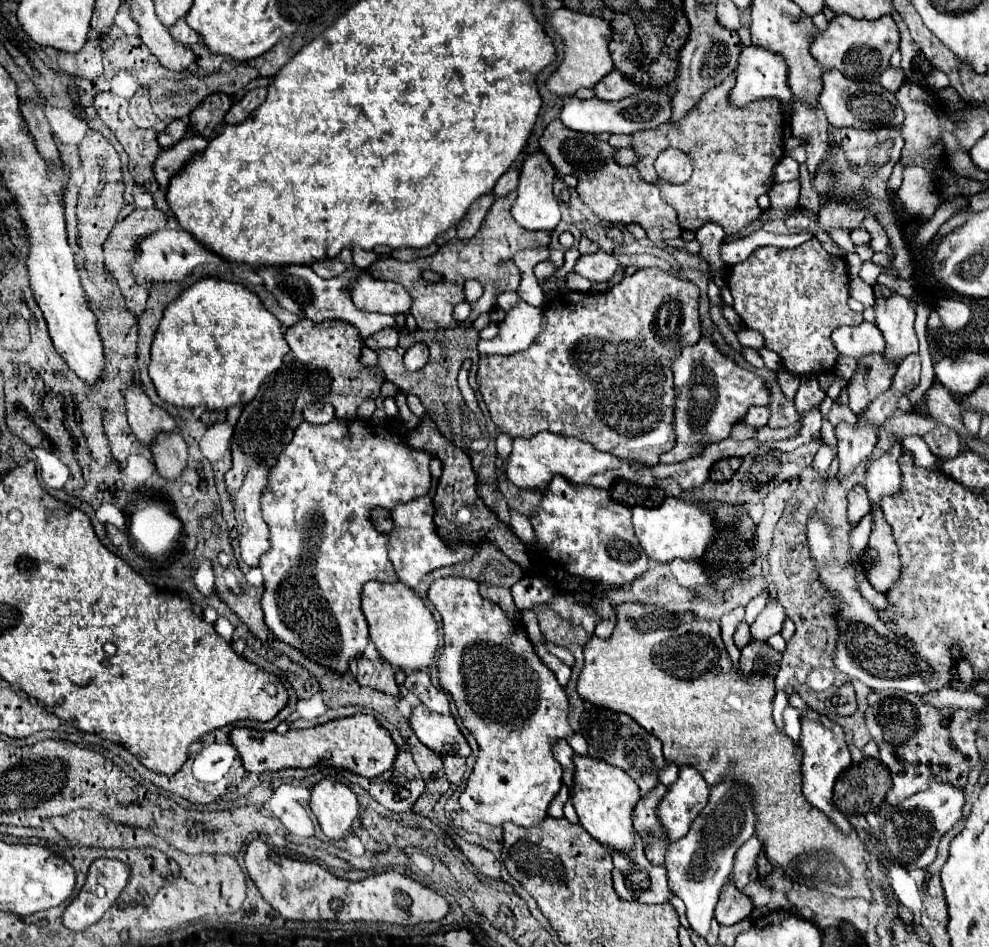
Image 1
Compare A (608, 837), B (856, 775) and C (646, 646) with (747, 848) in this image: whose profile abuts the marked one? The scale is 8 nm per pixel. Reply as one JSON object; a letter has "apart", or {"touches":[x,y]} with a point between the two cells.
{"A":"apart","B":"apart","C":{"touches":[759,839]}}

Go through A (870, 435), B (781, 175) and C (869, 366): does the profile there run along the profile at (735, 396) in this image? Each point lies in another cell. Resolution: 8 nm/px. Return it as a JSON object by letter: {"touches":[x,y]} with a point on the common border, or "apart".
{"A":"apart","B":"apart","C":"apart"}

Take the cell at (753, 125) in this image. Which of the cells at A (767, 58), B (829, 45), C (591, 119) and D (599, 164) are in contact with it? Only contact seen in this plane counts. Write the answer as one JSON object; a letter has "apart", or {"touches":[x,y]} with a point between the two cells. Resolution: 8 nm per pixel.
{"A":{"touches":[750,101]},"B":"apart","C":{"touches":[650,128]},"D":{"touches":[669,205]}}

